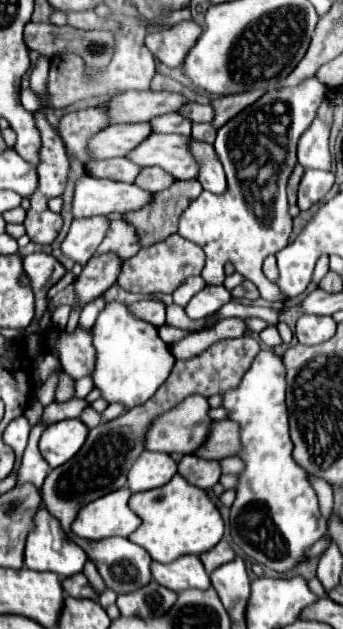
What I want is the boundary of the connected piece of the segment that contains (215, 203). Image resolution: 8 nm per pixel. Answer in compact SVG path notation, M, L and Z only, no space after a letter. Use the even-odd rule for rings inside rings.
M308 77L294 87L274 87L218 129L214 149L226 169L228 189L222 195L202 191L180 215L178 225L178 235L200 245L206 253L202 279L208 285L222 285L224 267L232 263L240 275L258 287L262 299L286 301L262 273L262 261L288 245L292 217L288 215L286 181L296 165L296 143L326 97L326 87L316 77Z

